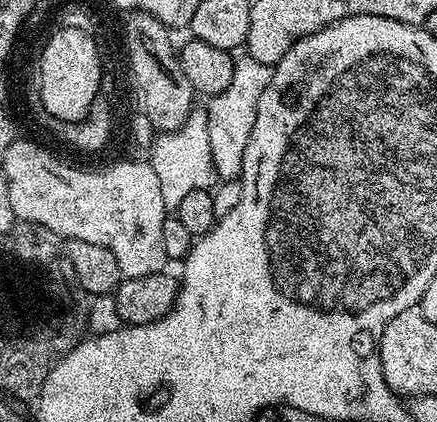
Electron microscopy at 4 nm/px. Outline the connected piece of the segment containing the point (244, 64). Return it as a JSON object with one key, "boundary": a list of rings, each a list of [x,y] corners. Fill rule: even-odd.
{"boundary":[[[248,54],[239,55],[234,62],[232,82],[228,82],[228,90],[209,97],[205,105],[208,122],[208,146],[212,148],[212,162],[215,173],[222,180],[236,180],[242,175],[244,166],[244,146],[248,146],[248,138],[252,138],[252,126],[256,123],[256,106],[260,106],[260,94],[264,94],[264,86],[268,86],[272,75],[271,65],[256,62]]]}

